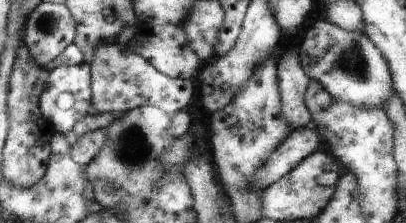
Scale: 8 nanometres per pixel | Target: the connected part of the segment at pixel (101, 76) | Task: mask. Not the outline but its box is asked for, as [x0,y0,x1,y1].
[90,44,195,118]

